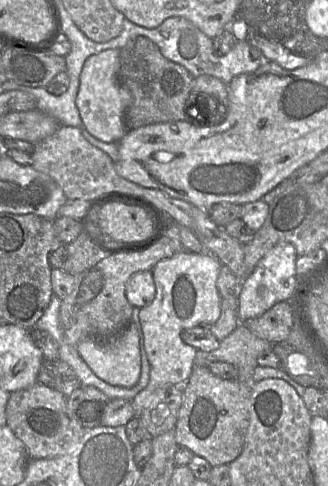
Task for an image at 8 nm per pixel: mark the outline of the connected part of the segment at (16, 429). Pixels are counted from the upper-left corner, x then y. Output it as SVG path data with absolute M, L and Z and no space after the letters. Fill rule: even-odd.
M38 382L28 389L10 394L6 406L6 425L25 445L29 460L64 455L81 440L86 430L70 417L66 400L67 397L61 392Z

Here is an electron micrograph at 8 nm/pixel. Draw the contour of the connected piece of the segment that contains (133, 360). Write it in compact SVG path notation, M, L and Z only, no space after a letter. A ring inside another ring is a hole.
M132 319L128 327L118 336L107 341L88 337L81 340L76 345L76 349L82 360L94 374L106 383L113 386L130 388L139 381L141 372L139 335Z

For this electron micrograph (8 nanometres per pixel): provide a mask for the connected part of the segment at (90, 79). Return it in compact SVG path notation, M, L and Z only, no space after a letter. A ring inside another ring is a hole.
M108 49L88 57L80 74L76 97L82 127L106 143L118 143L127 133L124 115L131 103L131 93L119 82L119 67L120 49Z

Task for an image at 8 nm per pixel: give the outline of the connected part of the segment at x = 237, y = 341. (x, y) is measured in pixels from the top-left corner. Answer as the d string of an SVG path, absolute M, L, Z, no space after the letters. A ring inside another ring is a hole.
M241 324L225 339L220 342L220 346L211 352L197 350L194 361L195 366L208 366L212 362L226 362L235 367L257 367L257 359L265 351L272 350L272 343L264 340L251 332L244 324Z

